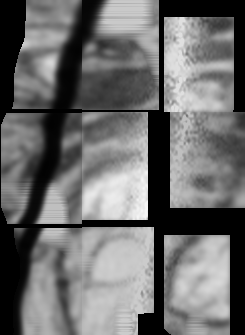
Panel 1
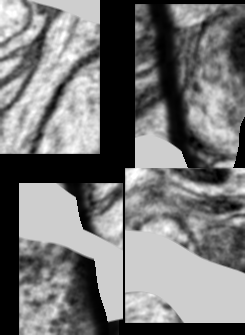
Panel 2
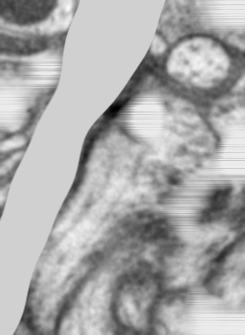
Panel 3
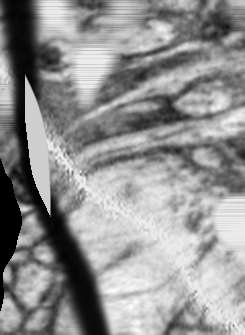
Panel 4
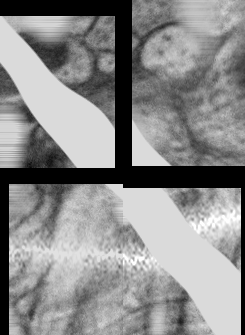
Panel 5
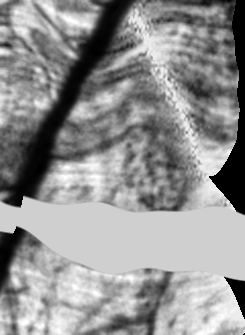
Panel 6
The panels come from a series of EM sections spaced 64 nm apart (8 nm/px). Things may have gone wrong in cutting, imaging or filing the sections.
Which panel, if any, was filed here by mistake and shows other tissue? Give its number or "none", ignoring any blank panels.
none

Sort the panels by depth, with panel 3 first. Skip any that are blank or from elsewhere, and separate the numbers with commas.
3, 5, 2, 6, 1, 4

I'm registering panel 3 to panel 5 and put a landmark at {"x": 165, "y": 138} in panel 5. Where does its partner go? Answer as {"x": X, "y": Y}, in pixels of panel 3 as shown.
{"x": 181, "y": 142}

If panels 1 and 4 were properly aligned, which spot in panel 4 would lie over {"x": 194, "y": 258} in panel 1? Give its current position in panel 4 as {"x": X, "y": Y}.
{"x": 204, "y": 267}

